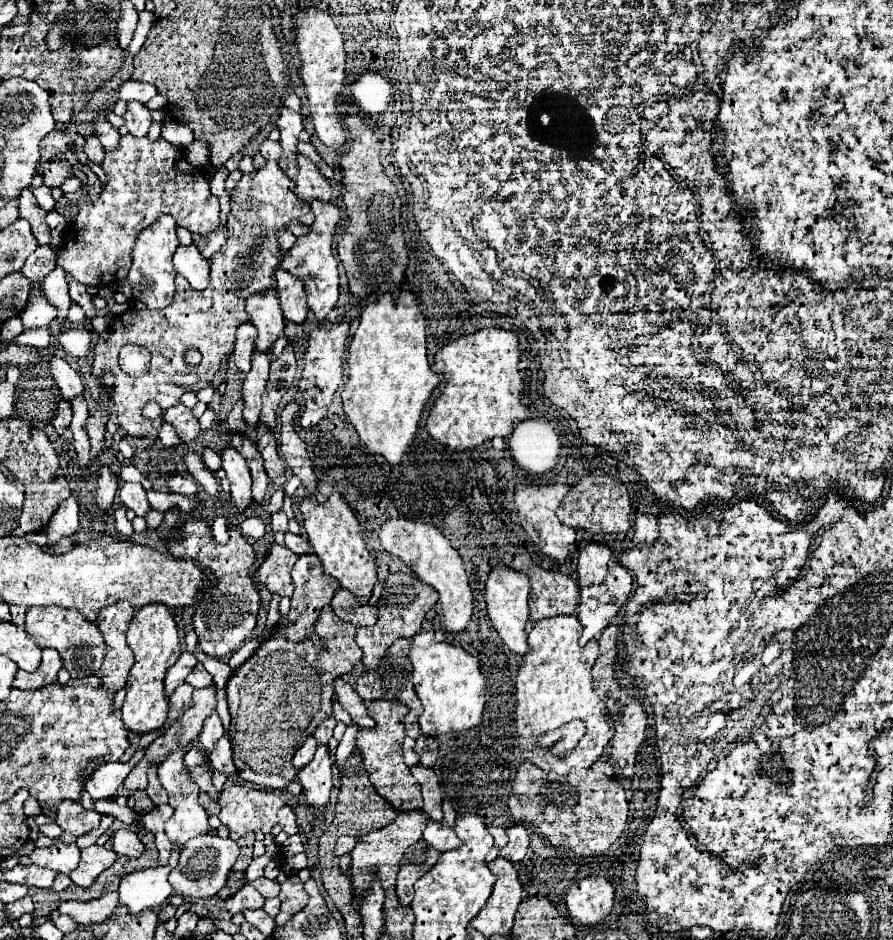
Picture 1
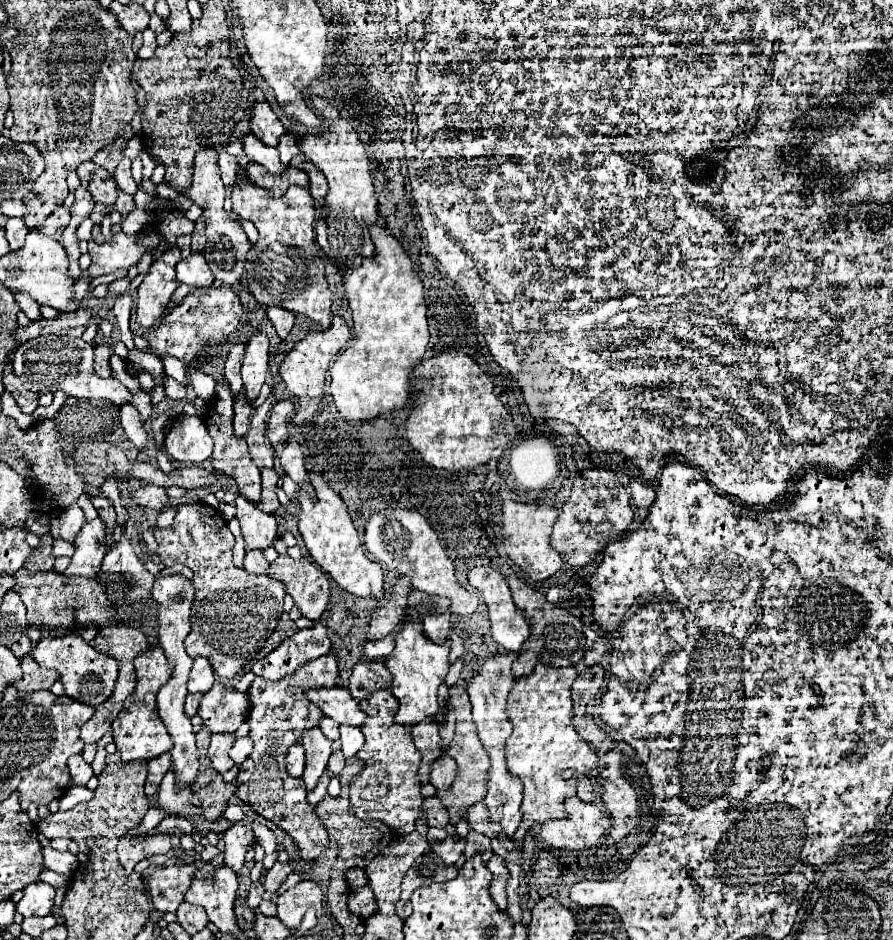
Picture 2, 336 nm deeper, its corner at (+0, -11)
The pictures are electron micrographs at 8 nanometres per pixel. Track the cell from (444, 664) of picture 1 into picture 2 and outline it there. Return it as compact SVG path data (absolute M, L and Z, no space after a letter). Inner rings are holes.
M411 620L403 626L403 630L395 638L395 650L385 660L387 670L393 674L391 692L399 700L399 712L395 714L395 722L399 724L419 724L423 718L435 718L439 712L437 706L437 688L445 682L449 670L449 644L435 644L423 634L423 624L419 620Z

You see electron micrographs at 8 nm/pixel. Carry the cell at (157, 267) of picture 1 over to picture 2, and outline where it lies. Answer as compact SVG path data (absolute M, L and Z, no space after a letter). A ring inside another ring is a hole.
M177 246L167 248L153 264L141 286L137 288L137 322L141 326L153 326L165 312L171 294L179 286L175 278L175 266L181 260Z

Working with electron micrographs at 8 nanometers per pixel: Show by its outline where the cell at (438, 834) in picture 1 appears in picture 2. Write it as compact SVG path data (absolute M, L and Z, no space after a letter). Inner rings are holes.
M461 820L455 826L429 828L427 842L429 842L429 848L437 856L443 858L445 864L455 864L461 858L461 854L463 854L467 832L469 832L469 824L465 820Z

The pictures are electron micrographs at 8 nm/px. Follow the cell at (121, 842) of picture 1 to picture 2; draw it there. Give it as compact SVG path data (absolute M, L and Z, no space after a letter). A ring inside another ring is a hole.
M193 864L181 866L181 868L179 866L167 866L167 868L159 866L159 868L155 868L155 872L145 878L153 908L163 912L163 914L165 912L175 914L175 910L183 902L183 894L191 886L193 872L195 872Z

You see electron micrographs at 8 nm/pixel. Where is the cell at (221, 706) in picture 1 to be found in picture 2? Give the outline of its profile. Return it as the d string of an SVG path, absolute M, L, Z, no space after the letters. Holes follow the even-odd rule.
M235 738L229 756L235 760L235 764L241 764L251 754L251 748L251 738Z

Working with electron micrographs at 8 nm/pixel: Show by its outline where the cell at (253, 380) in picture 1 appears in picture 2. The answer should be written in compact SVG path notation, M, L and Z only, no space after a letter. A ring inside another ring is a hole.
M259 332L251 336L245 348L245 358L243 358L243 368L241 368L245 398L249 404L253 404L255 398L259 396L259 390L265 382L267 372L269 372L269 340L265 334Z

